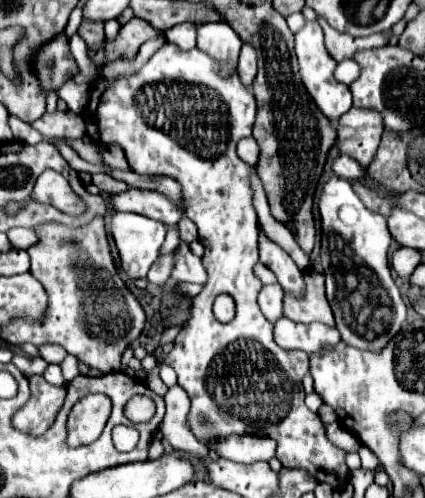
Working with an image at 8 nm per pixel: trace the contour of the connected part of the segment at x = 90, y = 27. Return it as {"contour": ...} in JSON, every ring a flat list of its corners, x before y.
{"contour":[[81,21,81,27,79,27,79,35,85,39,87,45,93,45,93,43,99,43,105,39,105,33,103,33,103,23,101,21]]}

